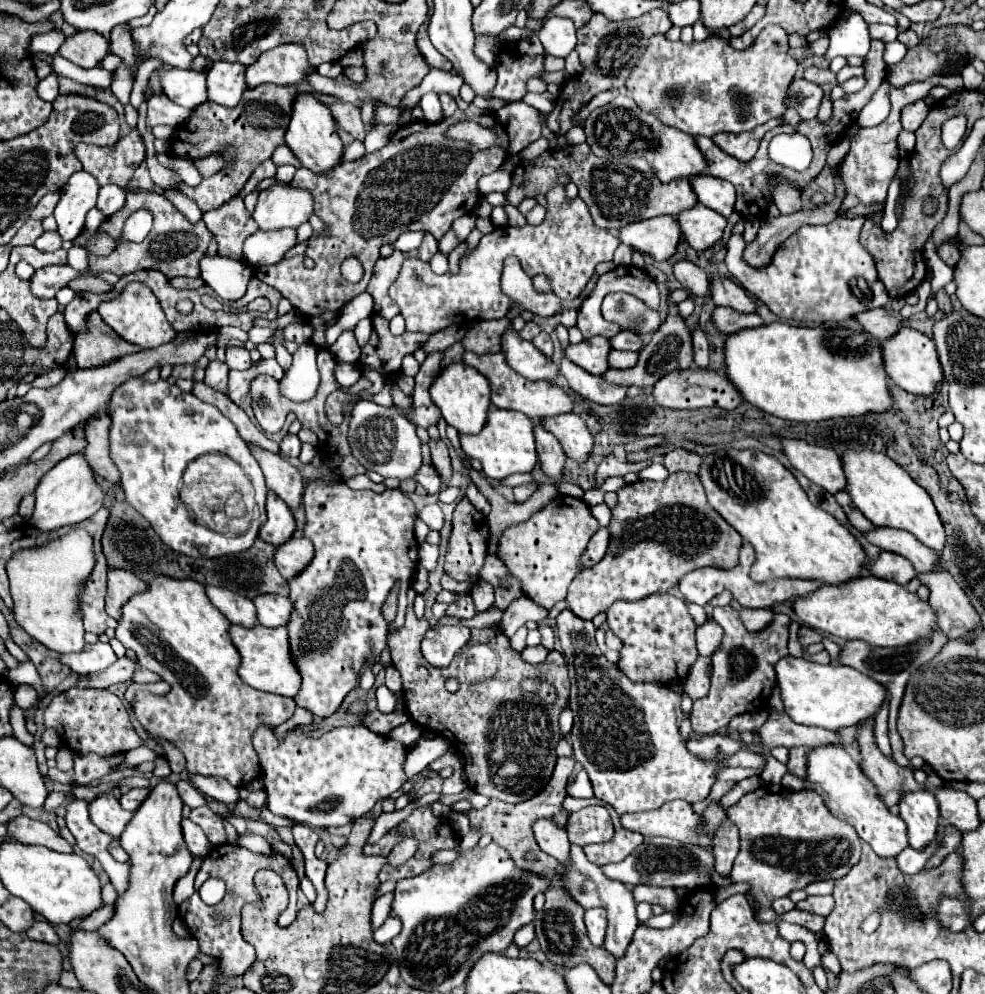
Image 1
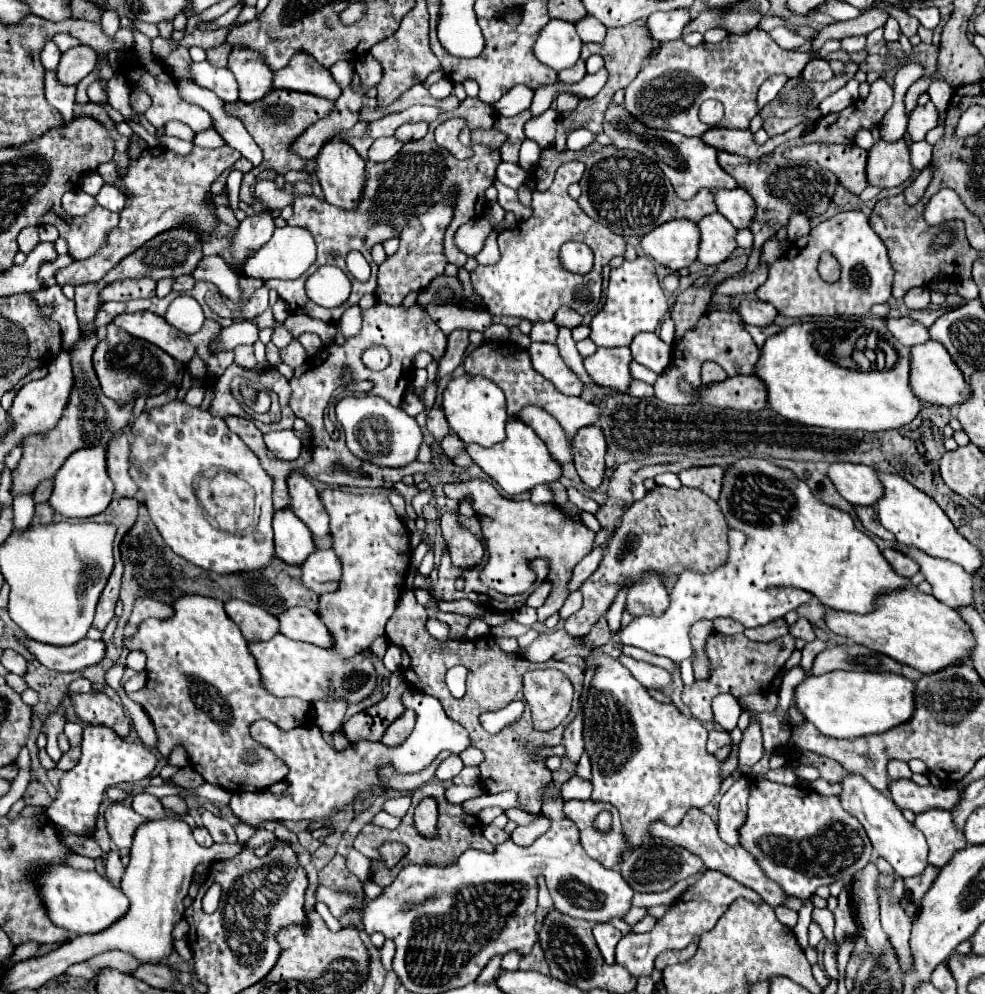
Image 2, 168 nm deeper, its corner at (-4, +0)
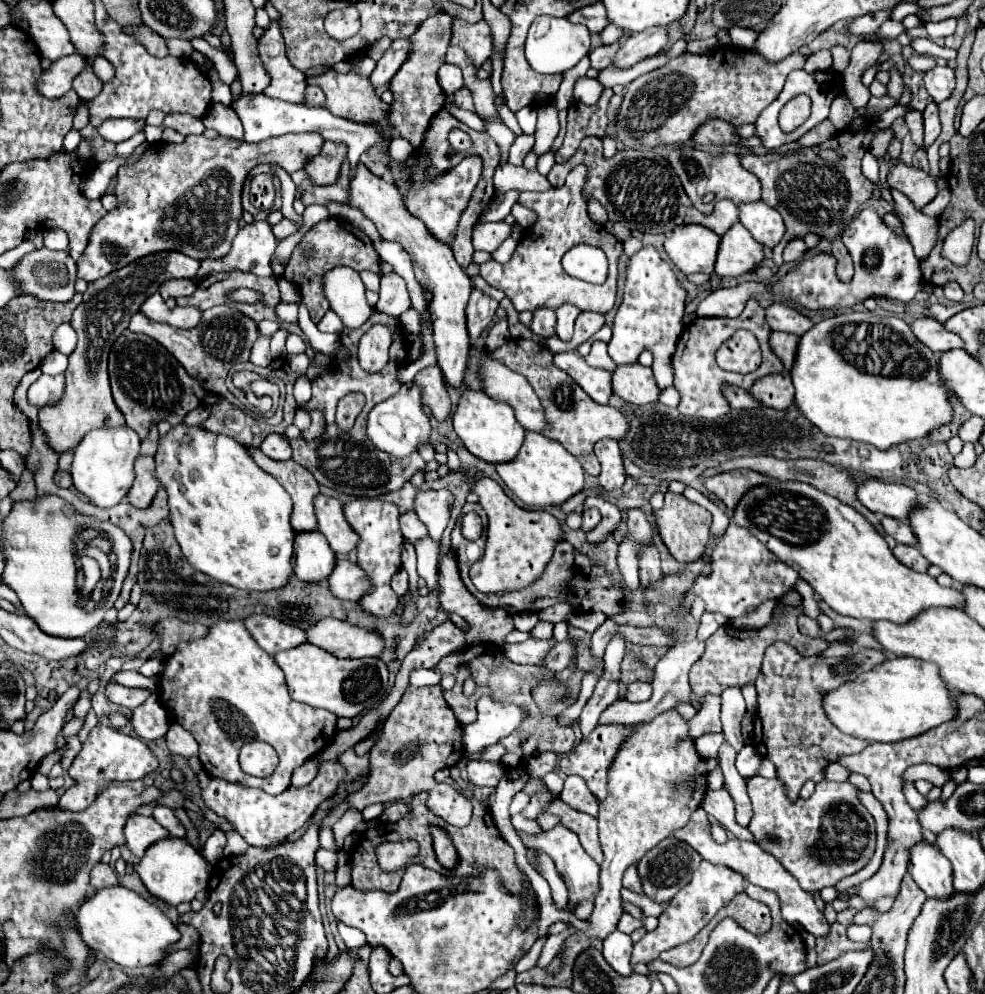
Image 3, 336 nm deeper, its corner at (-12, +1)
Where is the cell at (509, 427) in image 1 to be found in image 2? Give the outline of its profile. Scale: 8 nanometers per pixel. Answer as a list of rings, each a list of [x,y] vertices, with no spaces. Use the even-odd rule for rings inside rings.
[[[512,418],[508,422],[506,440],[500,446],[484,448],[484,446],[472,444],[472,446],[466,448],[466,452],[510,496],[518,496],[522,492],[530,492],[534,486],[556,482],[562,476],[562,466],[550,456],[546,444],[538,438],[538,434],[530,426],[524,426],[516,418]]]

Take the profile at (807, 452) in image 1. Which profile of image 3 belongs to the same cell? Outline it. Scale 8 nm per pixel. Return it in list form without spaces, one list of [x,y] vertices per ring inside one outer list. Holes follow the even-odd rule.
[[[878,479],[862,481],[856,495],[872,513],[896,519],[906,519],[918,505],[918,493],[912,487],[902,483],[884,483]]]

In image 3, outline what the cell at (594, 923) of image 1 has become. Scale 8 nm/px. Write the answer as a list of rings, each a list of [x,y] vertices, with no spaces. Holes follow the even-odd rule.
[[[616,929],[612,935],[608,935],[604,939],[602,953],[604,953],[604,959],[612,965],[614,971],[618,971],[620,975],[630,975],[632,973],[632,967],[630,967],[632,939],[630,939],[630,935]]]

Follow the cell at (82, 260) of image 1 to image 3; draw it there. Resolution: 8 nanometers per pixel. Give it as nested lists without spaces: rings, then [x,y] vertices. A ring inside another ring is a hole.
[[[46,247],[36,249],[28,253],[16,267],[16,283],[20,285],[22,295],[34,295],[40,301],[56,301],[64,303],[70,301],[74,291],[74,281],[76,281],[76,263],[66,251],[50,251]]]

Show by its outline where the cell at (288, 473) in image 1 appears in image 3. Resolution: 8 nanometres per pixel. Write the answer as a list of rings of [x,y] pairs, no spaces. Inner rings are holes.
[[[322,493],[316,495],[314,501],[316,509],[316,519],[318,519],[318,531],[322,531],[334,549],[334,553],[344,555],[356,547],[356,533],[348,525],[344,513],[342,513],[342,503],[334,497],[326,497]]]

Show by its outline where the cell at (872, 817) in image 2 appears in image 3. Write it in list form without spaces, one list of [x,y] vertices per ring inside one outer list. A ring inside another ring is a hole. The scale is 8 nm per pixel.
[[[924,839],[912,845],[908,873],[928,897],[942,899],[954,893],[950,861],[940,853],[936,845]]]

